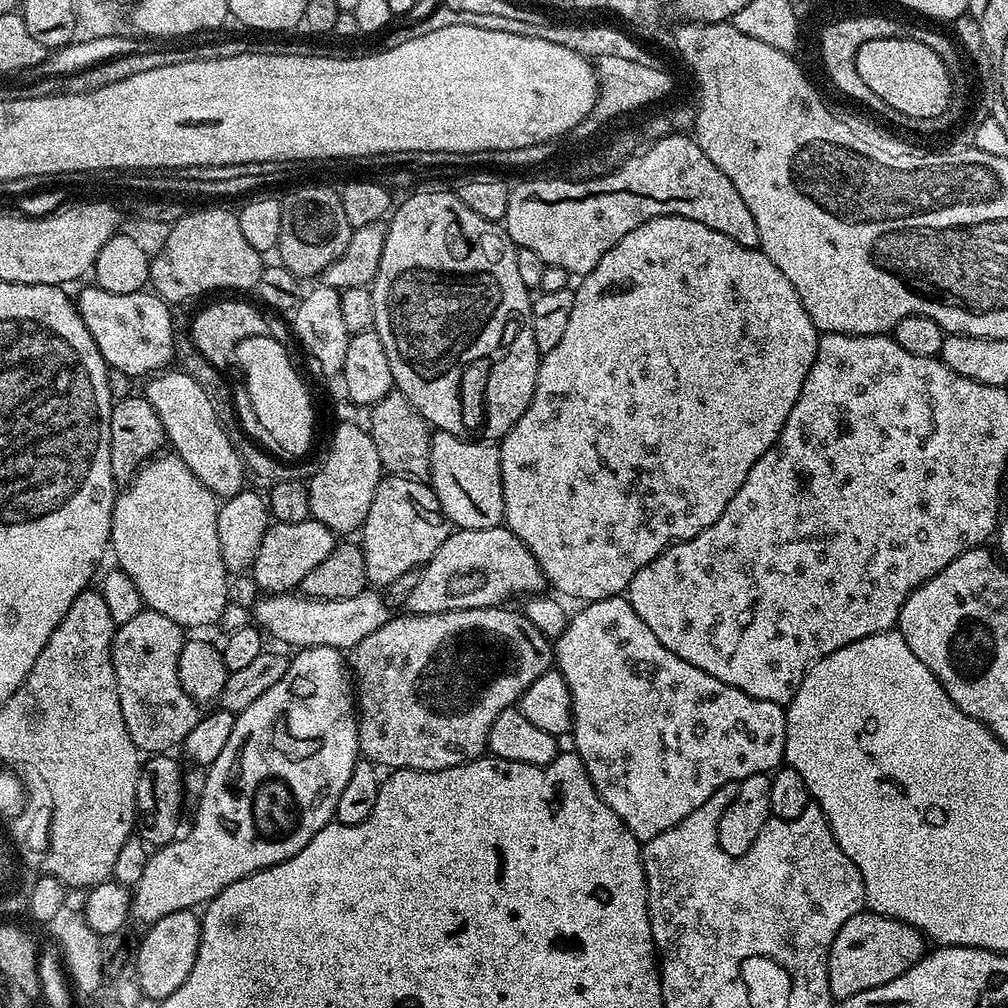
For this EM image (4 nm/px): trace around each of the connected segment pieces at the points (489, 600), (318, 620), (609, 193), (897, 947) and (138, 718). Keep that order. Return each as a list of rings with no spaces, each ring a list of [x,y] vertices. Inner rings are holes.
[[[506,526],[449,531],[446,542],[420,568],[418,586],[406,597],[407,611],[417,616],[467,608],[494,608],[511,596],[529,598],[543,593],[546,581],[534,554]]]
[[[365,590],[354,594],[354,598],[340,596],[337,600],[303,594],[264,594],[259,597],[261,600],[257,602],[256,608],[254,604],[254,620],[271,639],[273,636],[274,639],[289,644],[292,650],[318,646],[354,650],[362,642],[362,638],[370,638],[374,630],[381,628],[390,619],[389,601],[376,592],[379,591]]]
[[[688,134],[654,141],[605,176],[585,180],[524,180],[521,184],[513,183],[511,189],[510,202],[502,221],[504,231],[517,248],[534,250],[545,266],[558,266],[576,278],[583,278],[587,272],[594,270],[594,266],[602,262],[602,254],[618,246],[618,242],[622,242],[630,230],[659,216],[694,218],[694,222],[702,222],[710,226],[710,230],[718,230],[718,234],[726,234],[742,246],[760,247],[758,226],[754,226],[754,218],[746,202],[742,202],[738,190],[734,190],[734,182],[730,182],[730,178],[726,178],[726,174],[722,174],[722,170],[718,170],[718,166],[714,166],[706,154],[702,154],[702,146],[698,146]]]
[[[861,910],[842,925],[830,946],[828,981],[833,1001],[854,998],[854,994],[894,982],[894,978],[904,976],[910,966],[918,963],[925,951],[926,937],[914,926],[871,910]]]
[[[142,610],[134,618],[123,621],[112,639],[112,661],[118,682],[118,698],[122,702],[122,718],[126,718],[126,730],[130,730],[130,738],[141,753],[168,754],[179,749],[186,734],[190,734],[200,721],[201,705],[189,698],[178,682],[178,654],[182,654],[185,639],[185,629],[180,628],[178,622],[170,622],[166,614],[151,610]]]

